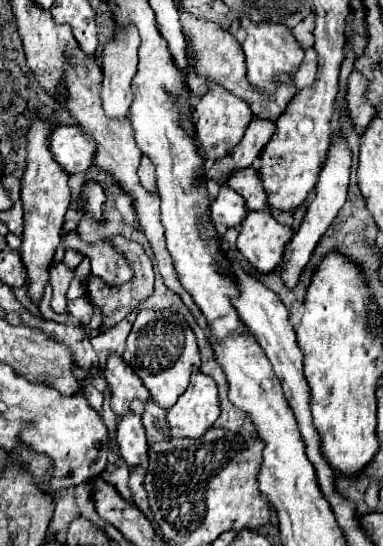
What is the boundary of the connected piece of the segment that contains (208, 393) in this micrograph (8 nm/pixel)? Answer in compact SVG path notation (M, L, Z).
M193 373L189 387L167 411L167 437L203 437L203 433L221 415L217 385L203 373Z

